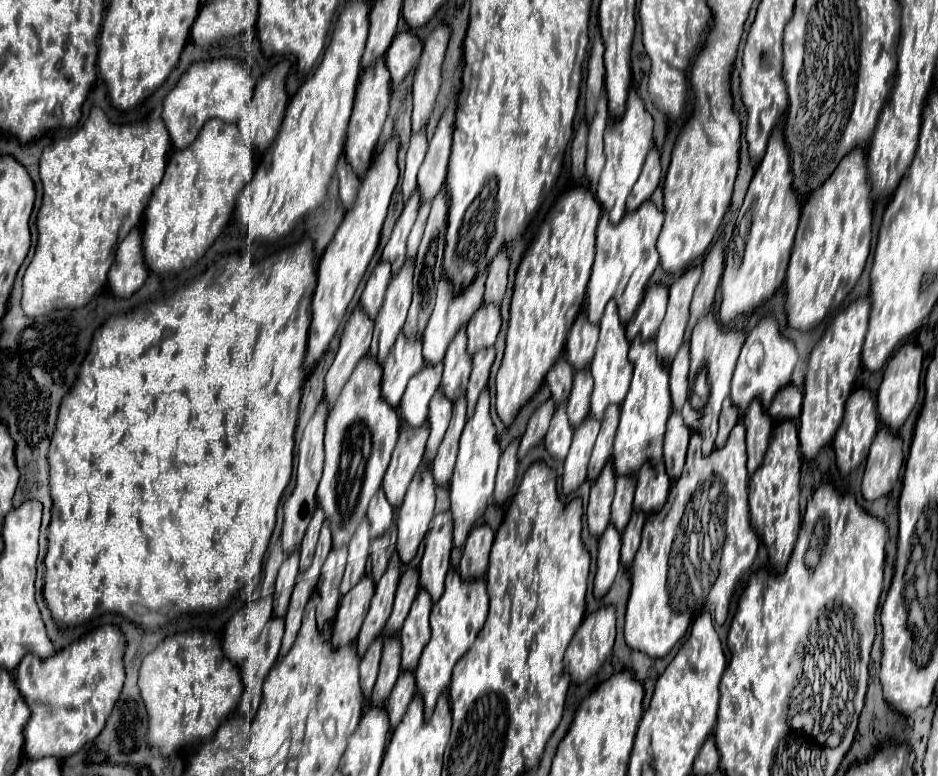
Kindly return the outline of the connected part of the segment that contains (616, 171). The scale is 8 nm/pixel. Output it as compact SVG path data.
M630 89L628 103L626 103L626 113L618 123L610 123L610 129L606 131L608 137L604 137L604 155L606 155L606 165L600 175L600 183L596 189L596 197L604 207L604 213L610 215L612 223L618 223L624 215L624 205L626 197L630 195L640 169L644 165L646 153L652 149L652 117L646 113L646 107L642 99L636 95L636 89Z

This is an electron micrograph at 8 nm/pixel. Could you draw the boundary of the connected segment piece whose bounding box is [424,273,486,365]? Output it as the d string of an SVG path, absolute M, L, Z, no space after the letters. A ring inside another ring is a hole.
M480 273L480 275L474 279L474 285L470 285L468 289L464 289L464 291L462 291L460 295L456 295L456 297L454 297L452 285L450 285L446 279L442 279L442 281L438 283L438 297L435 299L434 309L424 331L424 359L426 359L426 363L432 363L432 365L434 365L434 363L440 363L440 361L444 359L444 353L446 353L450 341L454 339L454 335L458 333L458 329L464 327L464 325L470 321L472 313L482 305L484 281L486 281L486 273ZM452 297L454 297L454 301L450 303ZM430 329L432 329L432 331L430 331Z

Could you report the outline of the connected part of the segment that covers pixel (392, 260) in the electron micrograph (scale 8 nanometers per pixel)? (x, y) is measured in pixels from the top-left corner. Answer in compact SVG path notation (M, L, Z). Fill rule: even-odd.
M414 191L410 201L406 203L402 215L396 221L396 227L392 231L392 237L390 237L388 245L384 247L382 259L392 265L392 275L396 275L406 261L406 239L410 235L410 229L412 229L414 221L416 221L418 207L420 207L420 197L418 197L418 191Z

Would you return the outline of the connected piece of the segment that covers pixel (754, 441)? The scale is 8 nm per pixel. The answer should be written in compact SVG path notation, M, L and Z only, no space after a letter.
M760 401L750 403L750 409L744 415L744 425L746 425L746 445L748 445L748 473L752 475L758 469L758 465L762 465L772 433L772 419L762 409Z

